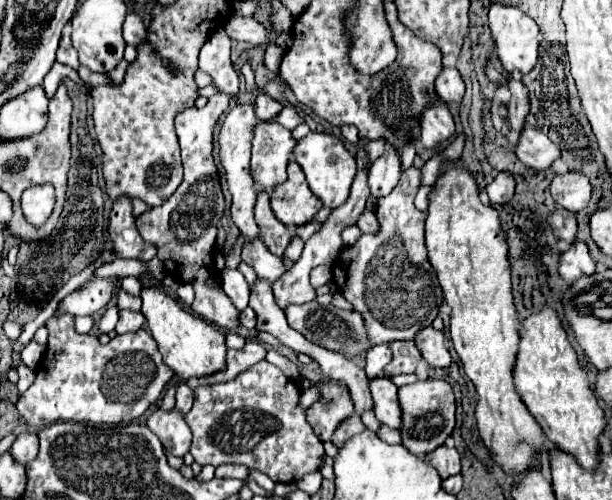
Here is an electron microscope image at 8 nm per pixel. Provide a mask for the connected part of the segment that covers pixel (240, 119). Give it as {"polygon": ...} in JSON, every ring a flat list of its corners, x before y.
{"polygon":[[251,103,245,105,235,105,221,127,219,133,219,145,221,145,221,163,227,175,227,183,229,183,229,191,233,195,233,205,231,205,231,215,233,215,233,223,239,227,239,231,245,235,247,241,257,239,259,237,259,229,257,223,253,219,253,207,255,207,255,189,253,189,253,179,249,173,249,157,251,157,251,139,253,139,253,129,257,125,257,117,255,117,255,109]]}

